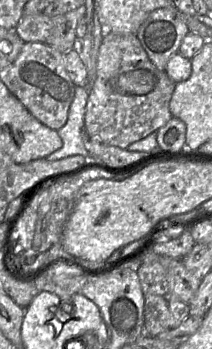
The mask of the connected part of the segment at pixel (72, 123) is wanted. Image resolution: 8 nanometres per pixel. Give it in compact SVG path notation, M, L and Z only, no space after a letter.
M76 86L75 96L69 109L67 122L58 131L63 141L62 147L46 157L47 160L55 161L73 155L88 157L88 151L83 143L83 127L88 90L85 87Z

